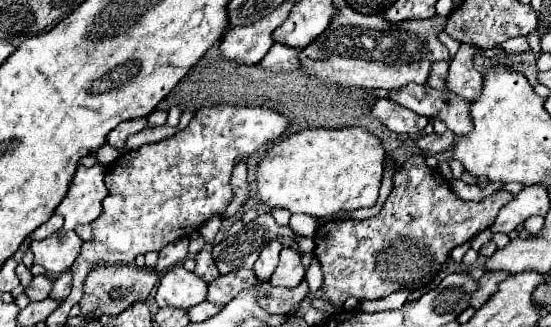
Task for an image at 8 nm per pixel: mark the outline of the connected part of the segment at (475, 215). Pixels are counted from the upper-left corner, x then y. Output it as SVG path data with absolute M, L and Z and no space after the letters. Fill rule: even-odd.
M411 155L405 163L403 169L399 169L393 175L393 189L377 217L357 221L357 219L339 219L339 221L327 221L319 225L315 231L315 257L321 263L323 271L323 301L329 301L335 307L341 307L347 297L357 297L357 299L383 299L389 293L395 291L421 291L429 287L435 279L435 271L449 259L449 253L453 247L463 245L471 241L477 233L489 229L503 205L507 205L513 199L511 193L507 191L497 191L483 201L463 201L459 199L447 179L441 177L439 171L429 169L425 165L423 155Z

